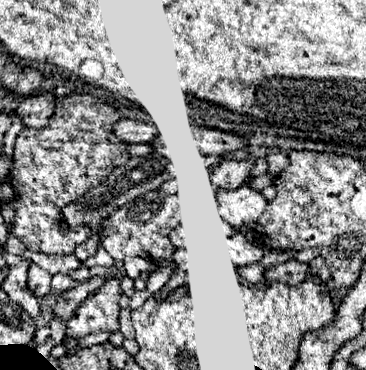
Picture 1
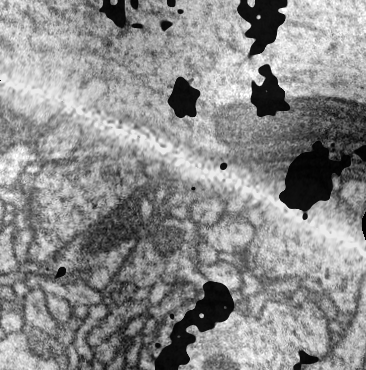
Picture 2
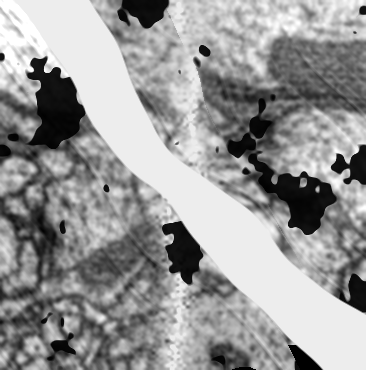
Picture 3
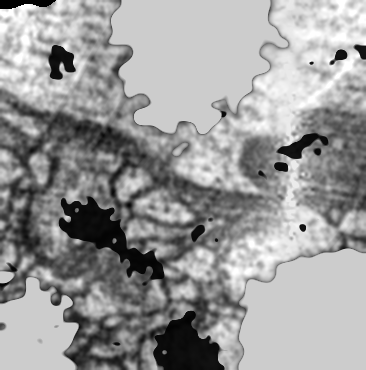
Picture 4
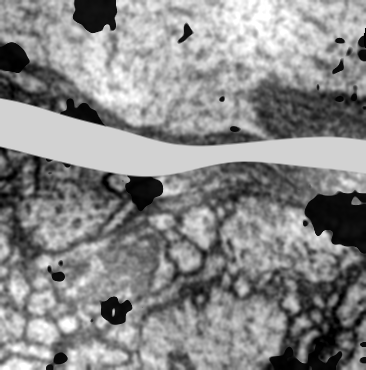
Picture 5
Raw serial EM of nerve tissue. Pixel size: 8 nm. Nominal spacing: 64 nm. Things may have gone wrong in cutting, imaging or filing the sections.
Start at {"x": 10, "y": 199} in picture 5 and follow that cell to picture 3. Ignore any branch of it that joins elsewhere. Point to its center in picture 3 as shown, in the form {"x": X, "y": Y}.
{"x": 55, "y": 164}

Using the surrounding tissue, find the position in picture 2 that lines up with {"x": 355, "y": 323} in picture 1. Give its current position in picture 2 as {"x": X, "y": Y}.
{"x": 360, "y": 357}

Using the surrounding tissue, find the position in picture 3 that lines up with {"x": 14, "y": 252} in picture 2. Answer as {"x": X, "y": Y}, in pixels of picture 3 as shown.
{"x": 32, "y": 271}

